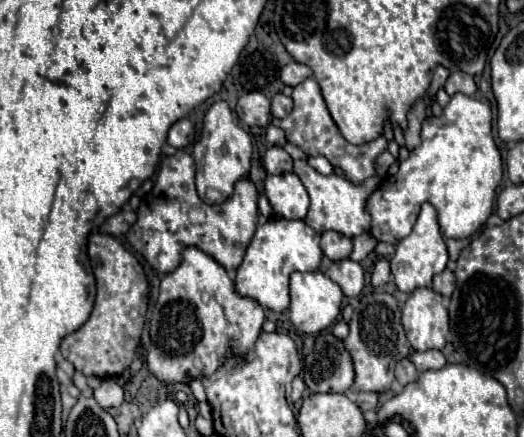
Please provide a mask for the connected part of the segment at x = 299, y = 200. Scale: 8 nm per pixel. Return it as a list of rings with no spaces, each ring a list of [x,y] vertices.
[[[293,172],[279,174],[279,176],[267,176],[265,196],[269,198],[271,208],[287,220],[303,220],[307,216],[309,196],[299,176]]]

